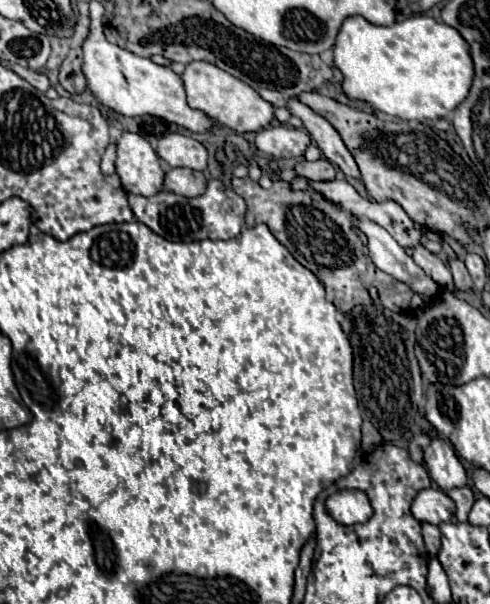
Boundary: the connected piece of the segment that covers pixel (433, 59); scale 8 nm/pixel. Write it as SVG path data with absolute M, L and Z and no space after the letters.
M350 16L342 22L334 44L334 66L342 72L342 90L350 100L372 104L376 110L402 118L402 120L436 120L446 118L470 90L474 68L470 64L470 52L458 30L438 24L430 16L410 16L394 22L392 26L374 26L362 16Z

